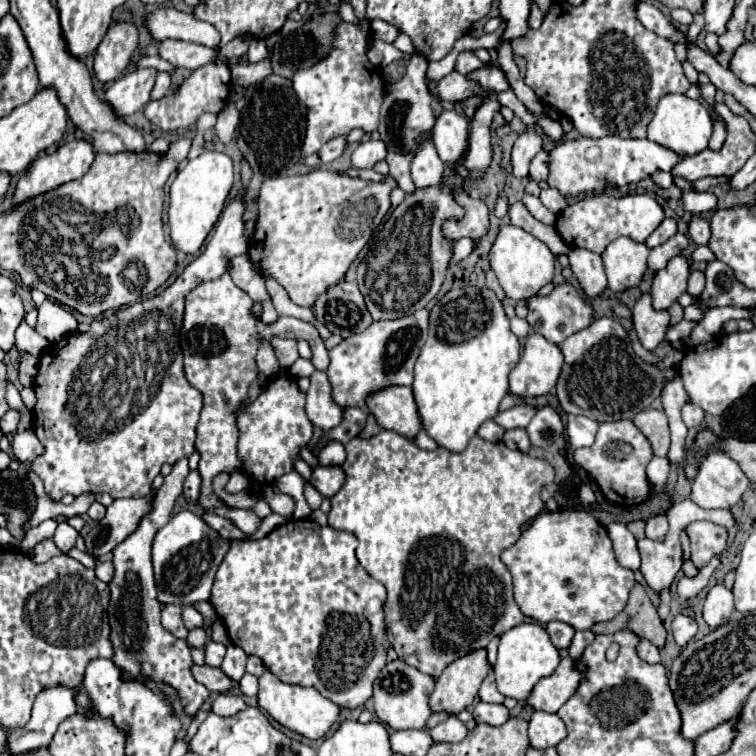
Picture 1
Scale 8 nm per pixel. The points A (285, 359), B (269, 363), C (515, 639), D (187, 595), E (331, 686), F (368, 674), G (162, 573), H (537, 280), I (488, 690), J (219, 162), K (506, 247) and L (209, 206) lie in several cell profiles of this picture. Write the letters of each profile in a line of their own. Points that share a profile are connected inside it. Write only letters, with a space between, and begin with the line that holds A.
A
B
C
D G
E F
H K
I
J L

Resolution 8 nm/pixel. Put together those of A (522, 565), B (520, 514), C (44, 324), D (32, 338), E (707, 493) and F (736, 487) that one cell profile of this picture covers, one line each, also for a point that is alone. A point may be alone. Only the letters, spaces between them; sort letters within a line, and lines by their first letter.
A
B
C
D
E F

